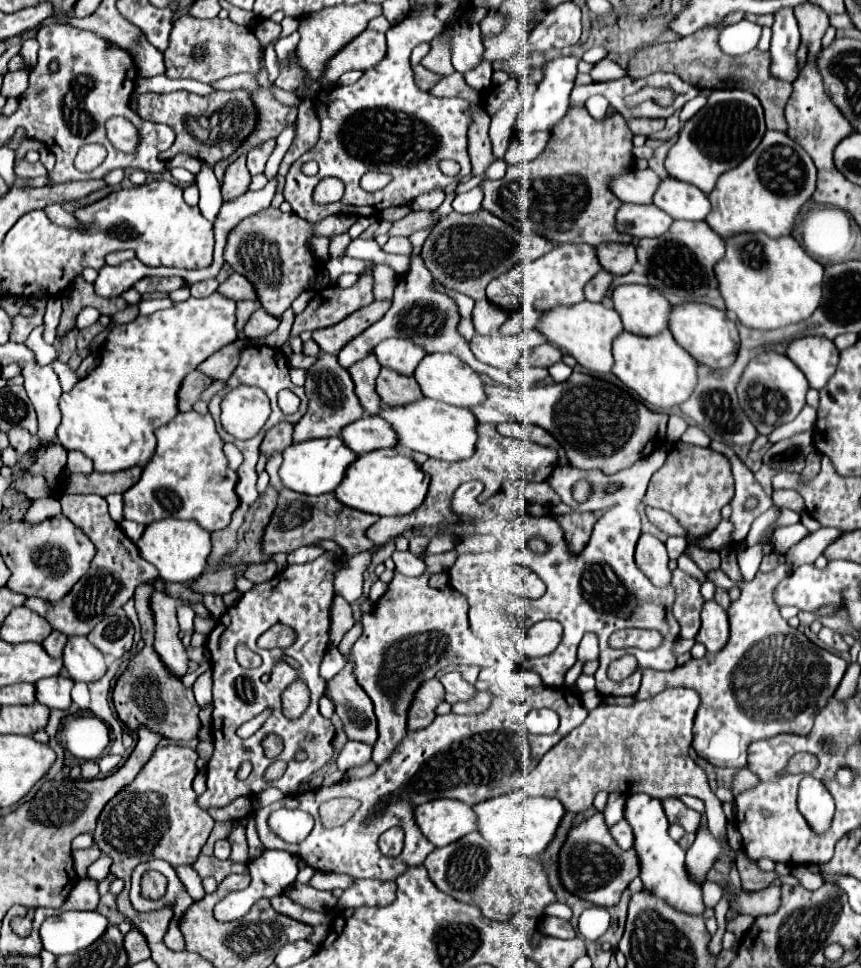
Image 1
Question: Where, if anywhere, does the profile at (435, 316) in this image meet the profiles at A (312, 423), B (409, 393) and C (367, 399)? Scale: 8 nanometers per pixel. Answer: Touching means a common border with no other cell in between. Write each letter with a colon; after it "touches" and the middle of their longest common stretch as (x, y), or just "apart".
A: touches (339, 363)
B: apart
C: touches (361, 359)

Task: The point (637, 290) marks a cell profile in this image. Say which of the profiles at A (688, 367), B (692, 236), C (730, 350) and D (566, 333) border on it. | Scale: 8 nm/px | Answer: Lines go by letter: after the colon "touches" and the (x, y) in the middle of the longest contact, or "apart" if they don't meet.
A: touches (645, 335)
B: touches (657, 290)
C: touches (669, 316)
D: touches (618, 315)

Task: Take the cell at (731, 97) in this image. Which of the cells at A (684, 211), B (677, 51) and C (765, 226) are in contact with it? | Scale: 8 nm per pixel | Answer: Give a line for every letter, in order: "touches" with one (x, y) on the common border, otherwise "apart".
A: touches (689, 183)
B: touches (748, 91)
C: touches (738, 164)

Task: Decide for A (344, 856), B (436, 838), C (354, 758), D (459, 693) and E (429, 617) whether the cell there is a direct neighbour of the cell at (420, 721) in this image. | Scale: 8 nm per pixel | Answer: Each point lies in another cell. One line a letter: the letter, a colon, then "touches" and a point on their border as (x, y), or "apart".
A: touches (423, 727)
B: apart
C: apart
D: touches (443, 688)
E: touches (413, 700)

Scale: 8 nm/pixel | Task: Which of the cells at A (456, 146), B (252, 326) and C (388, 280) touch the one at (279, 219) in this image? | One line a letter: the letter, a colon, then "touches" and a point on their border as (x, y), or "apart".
A: touches (321, 219)
B: touches (270, 313)
C: apart

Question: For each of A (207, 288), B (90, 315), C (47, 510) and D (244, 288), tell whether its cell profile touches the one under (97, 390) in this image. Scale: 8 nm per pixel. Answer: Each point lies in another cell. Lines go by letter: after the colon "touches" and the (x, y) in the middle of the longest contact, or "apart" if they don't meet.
A: touches (204, 296)
B: apart
C: apart
D: touches (226, 296)

